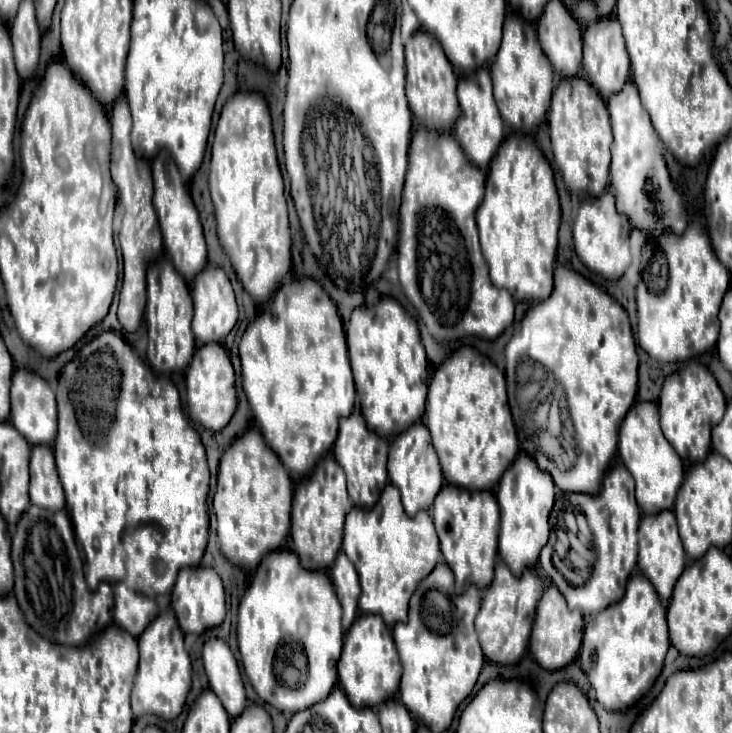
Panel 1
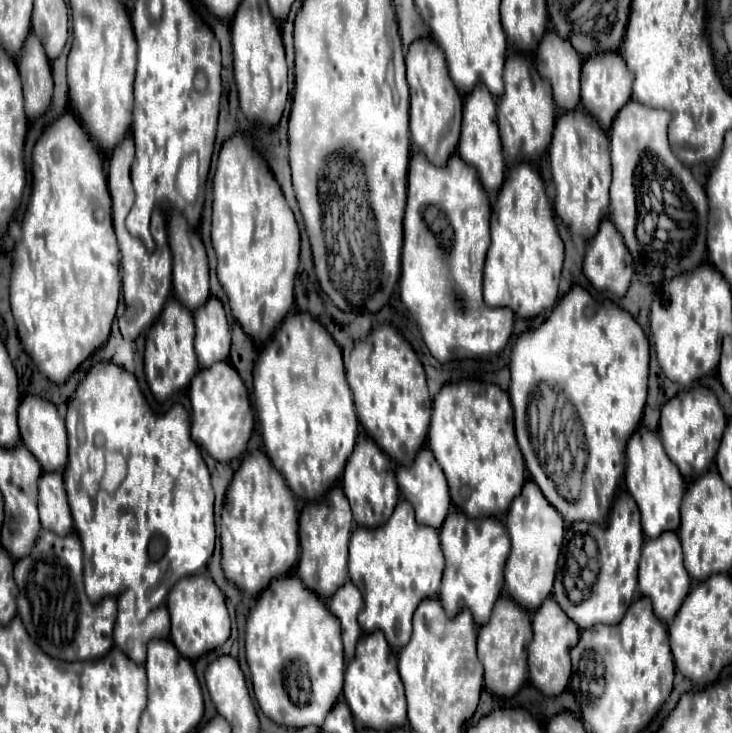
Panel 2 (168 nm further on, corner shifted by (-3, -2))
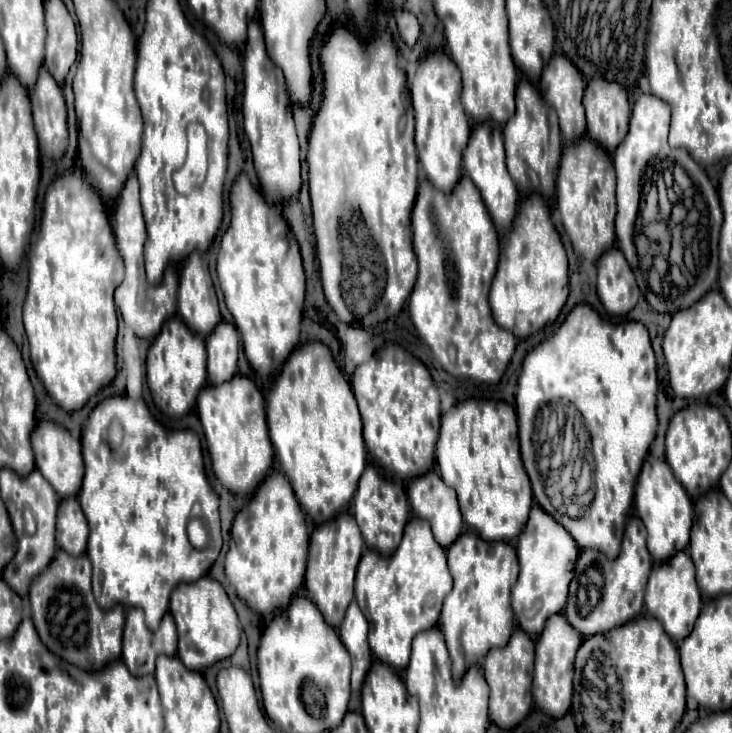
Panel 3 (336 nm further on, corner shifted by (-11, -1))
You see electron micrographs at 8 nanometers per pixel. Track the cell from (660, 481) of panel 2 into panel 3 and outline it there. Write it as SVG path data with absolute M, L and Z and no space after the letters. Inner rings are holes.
M648 454L636 480L634 504L636 504L638 516L642 518L648 530L648 550L654 560L666 560L676 550L686 548L690 538L690 526L692 526L692 500L686 494L684 486L676 482L676 476L672 474L666 460L654 458L652 454Z

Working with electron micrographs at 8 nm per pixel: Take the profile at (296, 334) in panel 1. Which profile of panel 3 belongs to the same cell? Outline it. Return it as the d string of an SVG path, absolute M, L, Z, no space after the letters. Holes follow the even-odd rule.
M304 342L284 362L266 396L266 422L282 472L316 524L342 512L366 466L362 420L352 388L324 342Z

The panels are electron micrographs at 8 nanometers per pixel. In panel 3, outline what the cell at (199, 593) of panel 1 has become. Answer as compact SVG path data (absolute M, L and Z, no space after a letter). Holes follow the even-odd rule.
M210 576L176 586L170 598L170 614L178 626L178 658L188 670L204 670L214 662L232 656L238 648L240 626L236 610L222 584Z

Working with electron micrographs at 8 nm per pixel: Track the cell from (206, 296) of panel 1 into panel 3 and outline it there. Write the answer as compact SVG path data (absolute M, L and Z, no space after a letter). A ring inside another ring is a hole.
M220 320L206 338L208 350L208 382L220 384L236 374L236 362L240 352L238 330L232 322Z

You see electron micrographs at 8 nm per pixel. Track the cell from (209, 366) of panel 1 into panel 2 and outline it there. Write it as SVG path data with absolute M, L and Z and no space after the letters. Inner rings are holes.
M214 363L210 369L198 371L190 383L192 403L192 439L202 445L216 461L240 461L254 433L254 413L248 391L230 363Z

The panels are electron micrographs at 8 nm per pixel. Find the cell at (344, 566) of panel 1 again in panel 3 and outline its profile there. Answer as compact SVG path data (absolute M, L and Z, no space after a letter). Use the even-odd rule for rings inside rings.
M356 600L350 602L338 634L352 656L352 690L360 694L360 682L364 682L364 674L372 662L372 650L368 646L368 620Z

